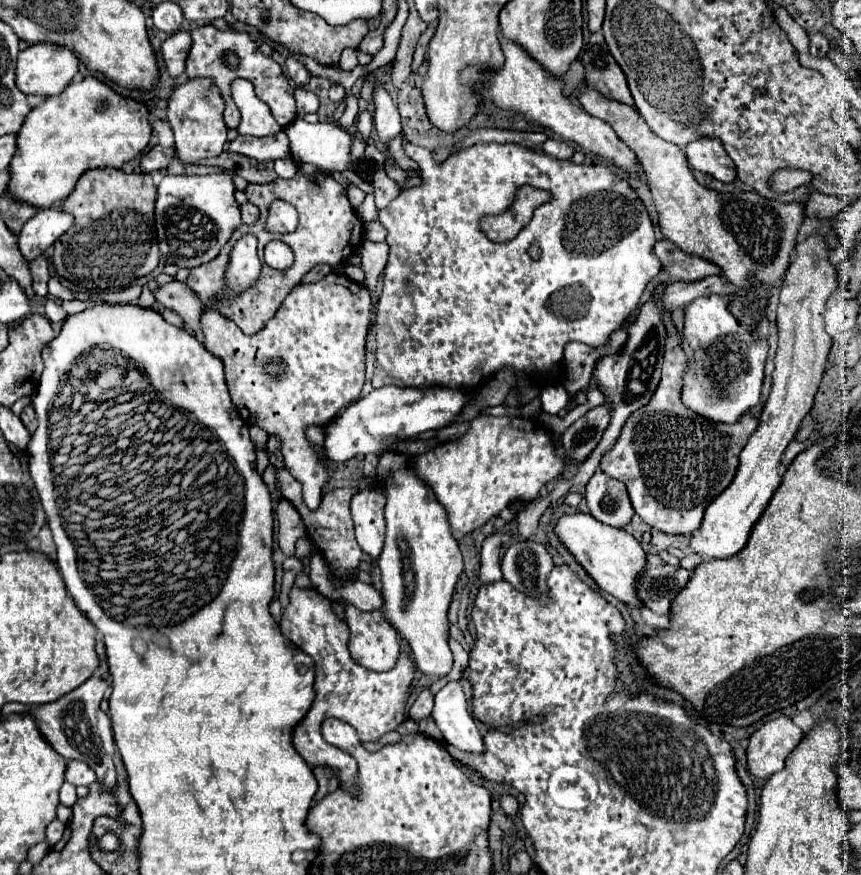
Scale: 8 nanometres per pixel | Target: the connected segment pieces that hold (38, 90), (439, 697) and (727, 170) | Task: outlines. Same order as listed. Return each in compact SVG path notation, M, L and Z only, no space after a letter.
M39 42L19 52L15 76L17 76L17 88L23 94L55 96L63 92L63 88L73 80L77 72L79 72L79 60L75 58L73 50L67 50L65 46L51 46L51 42Z
M447 682L447 686L435 694L435 708L431 716L449 744L467 752L483 752L477 722L459 682Z
M699 138L687 146L687 160L697 170L707 170L713 178L723 184L731 184L737 178L735 164L723 150L723 146L713 138Z

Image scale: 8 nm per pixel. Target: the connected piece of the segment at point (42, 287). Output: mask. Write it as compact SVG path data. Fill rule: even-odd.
M45 254L39 258L27 262L31 276L33 276L33 292L39 292L39 296L47 296L47 280L49 280L49 260Z

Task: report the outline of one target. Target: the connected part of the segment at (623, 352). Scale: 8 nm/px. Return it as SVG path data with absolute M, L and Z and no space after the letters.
M707 276L707 278L699 280L699 282L673 282L673 284L667 284L665 290L663 290L657 298L647 300L647 302L639 308L639 314L637 314L635 322L627 328L629 338L627 338L627 342L623 344L623 348L621 348L617 354L613 354L613 356L603 356L603 358L597 362L597 370L595 370L595 374L597 374L597 384L599 384L601 392L607 394L607 396L611 398L611 402L613 402L613 412L611 412L609 428L605 430L601 442L599 442L597 448L591 452L591 456L581 464L579 474L577 474L573 480L569 480L569 482L563 482L563 480L561 480L561 482L555 486L555 490L553 490L547 498L543 498L543 500L539 498L539 500L527 504L527 508L517 516L517 534L519 534L521 538L531 538L531 536L535 536L541 514L547 510L549 504L553 504L553 502L557 502L561 496L565 496L571 486L575 486L575 484L585 486L585 484L587 484L587 480L591 478L591 474L597 470L601 456L615 444L615 440L617 440L617 436L619 436L619 432L621 432L621 428L623 428L627 416L629 416L631 412L643 408L643 406L649 402L651 394L655 392L655 388L657 388L657 384L659 384L659 380L661 380L661 364L663 364L663 350L665 350L665 338L667 338L667 330L665 330L665 326L663 326L663 316L665 316L665 312L673 314L677 308L685 308L687 304L691 304L695 298L701 298L701 296L709 296L709 294L727 296L727 294L735 294L735 292L737 292L737 290L735 290L731 284L727 284L721 276Z

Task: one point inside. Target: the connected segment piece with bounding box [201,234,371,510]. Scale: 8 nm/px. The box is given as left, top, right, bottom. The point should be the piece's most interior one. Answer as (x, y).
(307, 365)

